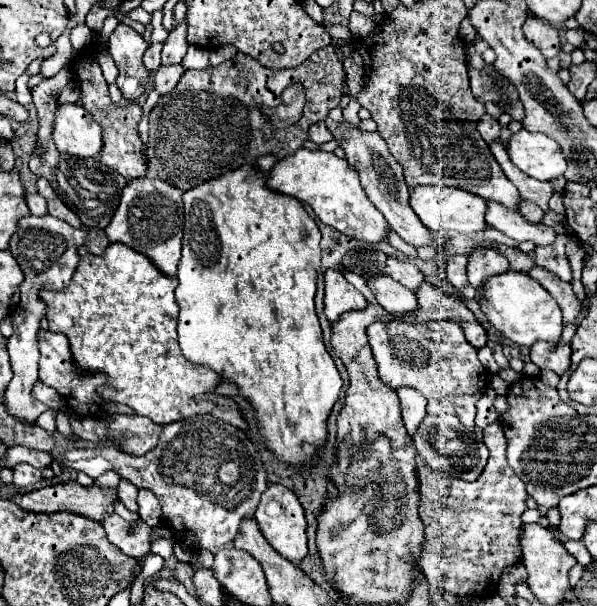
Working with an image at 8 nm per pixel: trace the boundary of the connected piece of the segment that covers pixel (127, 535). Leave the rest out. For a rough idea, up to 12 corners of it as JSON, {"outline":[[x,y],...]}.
{"outline":[[117,514],[103,522],[107,538],[127,556],[147,554],[151,528],[139,520],[137,530]]}

